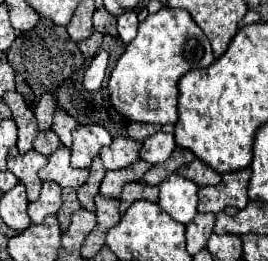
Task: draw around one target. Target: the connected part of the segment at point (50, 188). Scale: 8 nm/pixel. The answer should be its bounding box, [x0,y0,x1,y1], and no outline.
[27,182,61,224]

